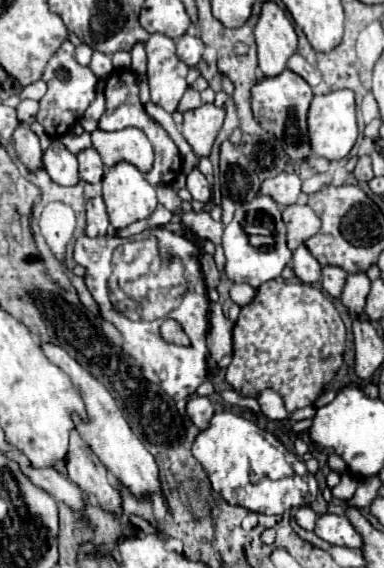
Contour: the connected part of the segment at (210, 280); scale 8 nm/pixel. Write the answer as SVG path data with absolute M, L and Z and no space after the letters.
M201 254L199 256L199 262L201 262L201 270L203 270L203 276L205 276L205 284L209 288L215 288L219 284L219 270L213 262L213 256L211 254Z

